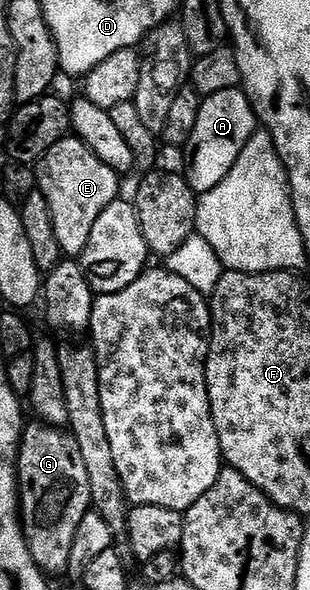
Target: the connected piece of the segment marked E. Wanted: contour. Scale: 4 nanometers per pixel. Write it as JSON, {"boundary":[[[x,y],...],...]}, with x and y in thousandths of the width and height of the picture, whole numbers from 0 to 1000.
{"boundary":[[[213,231],[161,258],[135,263],[113,276],[116,315],[142,337],[155,364],[168,375],[174,407],[187,414],[197,432],[219,441],[255,439],[277,420],[277,407],[290,407],[290,386],[303,386],[303,373],[329,366],[329,359],[355,344],[377,341],[387,308],[377,290],[361,288],[265,237],[242,231]]]}

